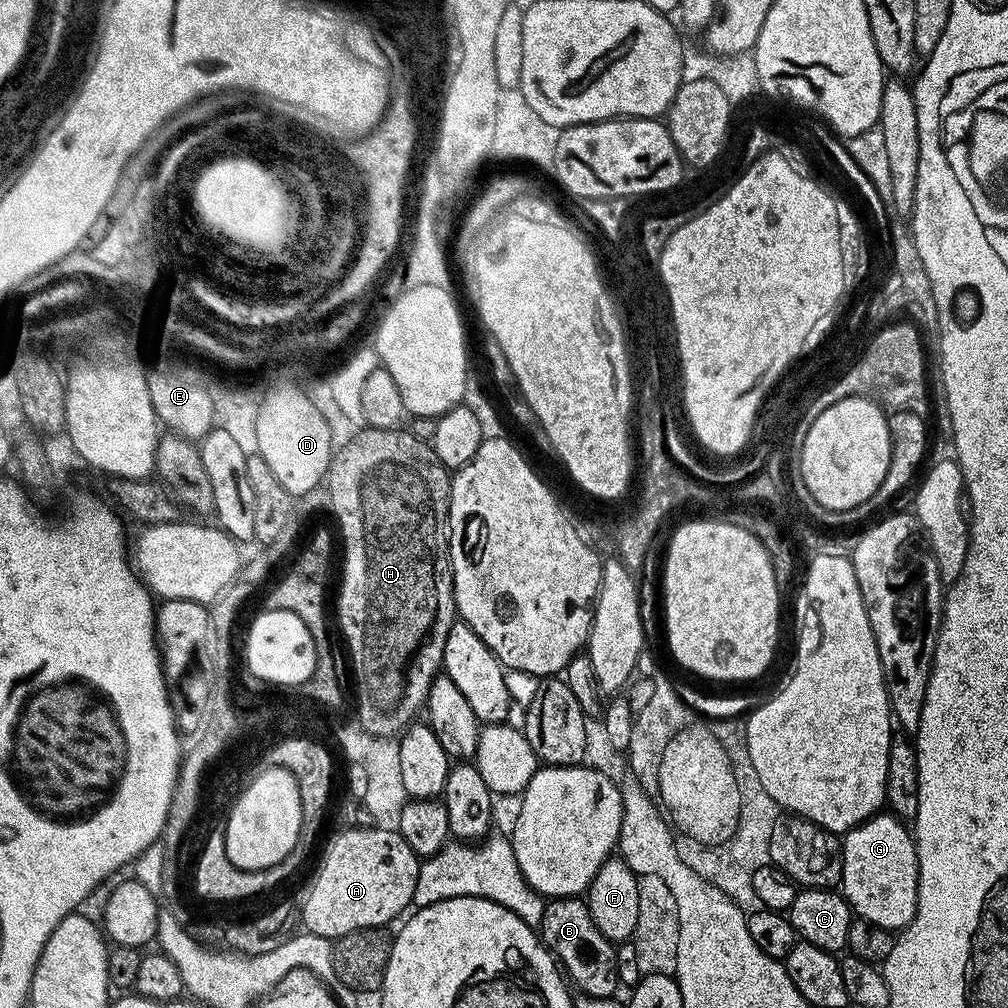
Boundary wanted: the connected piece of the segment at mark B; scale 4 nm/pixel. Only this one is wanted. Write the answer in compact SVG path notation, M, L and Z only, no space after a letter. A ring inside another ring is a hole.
M575 896L549 899L544 905L538 935L544 947L562 965L567 979L573 985L576 983L583 995L593 998L612 998L617 995L616 949L613 941L607 940L598 926L594 926L594 918L590 918L590 910L583 899Z

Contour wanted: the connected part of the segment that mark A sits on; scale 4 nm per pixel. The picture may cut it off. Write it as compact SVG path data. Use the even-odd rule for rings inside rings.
M348 828L343 830L324 848L324 861L312 880L308 897L302 900L302 924L305 929L319 936L339 938L363 928L378 928L391 925L399 912L407 913L414 898L414 886L418 882L421 857L406 846L397 831L371 828Z

